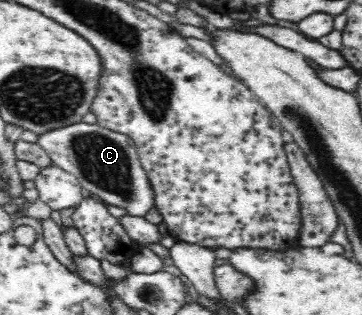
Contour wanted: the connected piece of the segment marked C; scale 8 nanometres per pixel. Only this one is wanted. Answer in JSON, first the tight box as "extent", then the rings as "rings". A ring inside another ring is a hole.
{"extent":[38,123,156,216],"rings":[[[75,123],[42,134],[38,143],[49,154],[52,163],[77,177],[91,196],[109,205],[125,209],[127,215],[145,216],[156,206],[155,191],[140,163],[133,139],[107,130],[97,123]]]}

